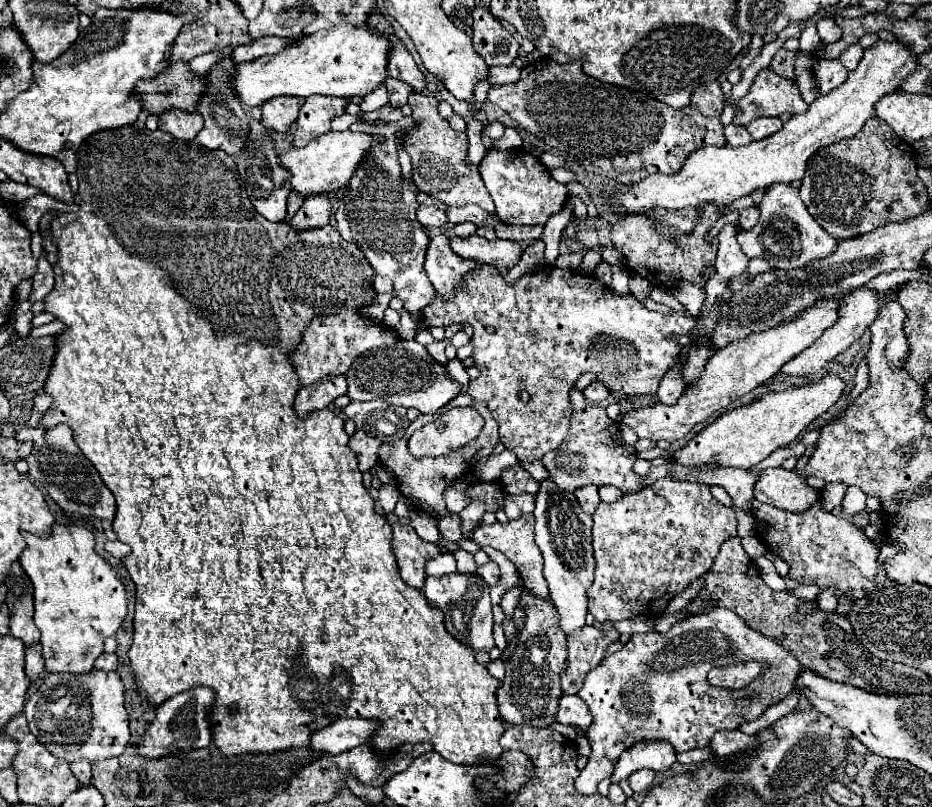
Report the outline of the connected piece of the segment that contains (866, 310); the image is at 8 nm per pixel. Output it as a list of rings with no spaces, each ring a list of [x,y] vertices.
[[[857,288],[855,292],[849,294],[849,298],[845,296],[841,300],[841,308],[839,308],[839,318],[833,326],[829,326],[821,338],[817,338],[817,342],[809,348],[805,348],[801,354],[797,354],[797,358],[789,360],[781,372],[789,374],[789,376],[801,376],[801,374],[817,374],[825,368],[825,364],[829,360],[833,360],[839,352],[843,352],[845,348],[849,348],[869,326],[871,322],[877,318],[877,310],[879,310],[879,294],[871,288]]]

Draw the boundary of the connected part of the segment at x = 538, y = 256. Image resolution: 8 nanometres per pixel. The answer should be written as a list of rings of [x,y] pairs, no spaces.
[[[537,240],[533,246],[525,248],[525,252],[521,254],[521,260],[509,270],[509,274],[505,274],[507,282],[515,282],[521,274],[525,272],[537,272],[545,266],[543,262],[543,250],[545,250],[545,242]]]

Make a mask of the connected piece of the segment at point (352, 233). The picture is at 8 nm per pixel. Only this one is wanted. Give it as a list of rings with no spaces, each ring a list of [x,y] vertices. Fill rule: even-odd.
[[[383,106],[373,112],[361,112],[361,120],[351,124],[349,130],[353,132],[369,132],[385,136],[385,146],[381,146],[381,150],[369,154],[369,158],[361,162],[361,170],[357,170],[353,182],[349,182],[339,202],[335,220],[339,234],[347,242],[359,246],[369,264],[373,264],[375,272],[379,276],[387,276],[393,280],[395,294],[405,302],[405,308],[411,312],[413,320],[417,322],[417,328],[423,328],[419,324],[421,320],[419,310],[425,308],[435,296],[433,284],[429,282],[423,268],[429,238],[425,234],[425,228],[415,218],[419,202],[415,198],[415,190],[401,176],[395,146],[395,134],[397,132],[405,134],[409,126],[413,126],[413,118],[403,116],[399,108],[391,106]],[[379,120],[383,120],[385,124],[375,124]]]

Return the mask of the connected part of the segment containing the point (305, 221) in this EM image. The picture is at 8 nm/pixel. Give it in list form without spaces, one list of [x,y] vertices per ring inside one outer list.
[[[313,194],[305,198],[299,212],[291,218],[291,224],[301,230],[321,228],[329,224],[329,218],[331,218],[331,202],[327,194]]]

